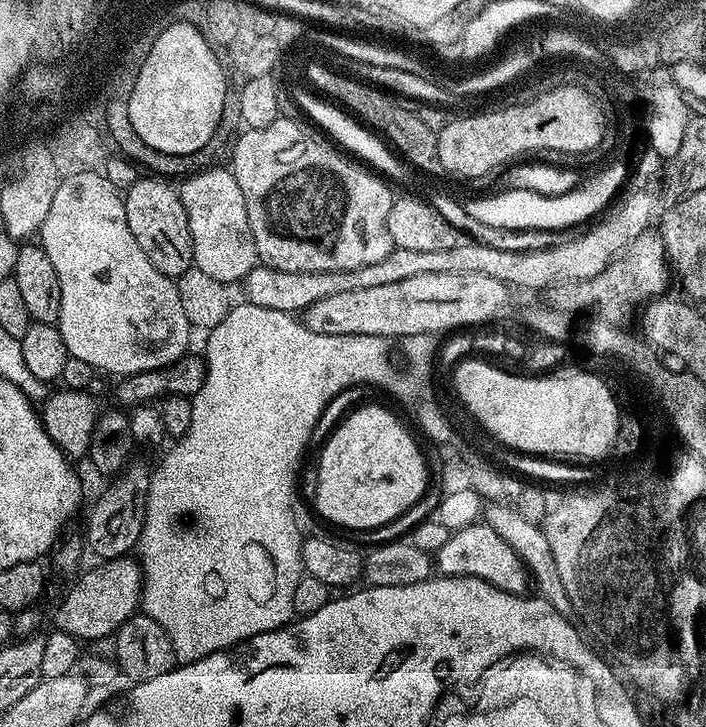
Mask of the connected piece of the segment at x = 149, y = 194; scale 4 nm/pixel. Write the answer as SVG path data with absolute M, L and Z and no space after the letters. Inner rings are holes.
M137 178L134 186L123 193L126 222L130 226L130 234L134 234L134 242L142 246L142 254L150 258L154 270L175 278L193 267L192 239L186 210L182 206L179 191L175 187L171 188L167 179L148 179L152 180Z

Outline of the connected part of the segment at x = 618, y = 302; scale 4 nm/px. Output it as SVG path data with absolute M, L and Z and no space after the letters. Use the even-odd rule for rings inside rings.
M645 230L631 240L624 251L596 276L577 280L567 289L569 309L589 308L597 317L611 322L624 322L634 308L667 293L670 265L664 254L664 243L655 231Z

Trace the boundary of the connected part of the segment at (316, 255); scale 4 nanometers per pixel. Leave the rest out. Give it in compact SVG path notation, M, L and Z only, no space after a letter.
M278 118L265 128L249 128L241 131L241 136L237 138L236 145L232 148L230 171L238 182L238 190L242 190L242 198L246 198L246 218L250 222L259 263L265 268L290 272L338 272L354 270L358 266L370 266L370 262L379 262L381 258L386 258L386 254L390 254L394 247L386 226L386 218L390 214L390 206L394 199L394 193L387 188L389 185L375 171L345 155L324 132L317 130L311 123L303 119L300 119L301 121L284 119Z

